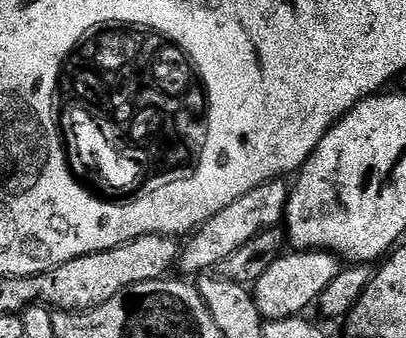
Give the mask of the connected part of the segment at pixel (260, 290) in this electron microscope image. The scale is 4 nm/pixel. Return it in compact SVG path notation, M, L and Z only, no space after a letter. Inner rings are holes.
M291 250L280 256L253 286L253 295L257 302L257 310L264 321L288 320L290 316L303 316L306 308L318 301L321 290L337 278L341 270L340 257L318 250Z

